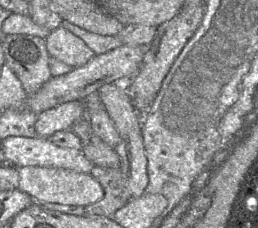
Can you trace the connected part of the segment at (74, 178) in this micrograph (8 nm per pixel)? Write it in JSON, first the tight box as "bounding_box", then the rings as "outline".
{"bounding_box":[17,166,103,206],"outline":[[[24,166],[17,167],[19,172],[18,189],[30,195],[37,203],[59,203],[65,205],[88,206],[102,199],[103,188],[90,173],[70,169]]]}

